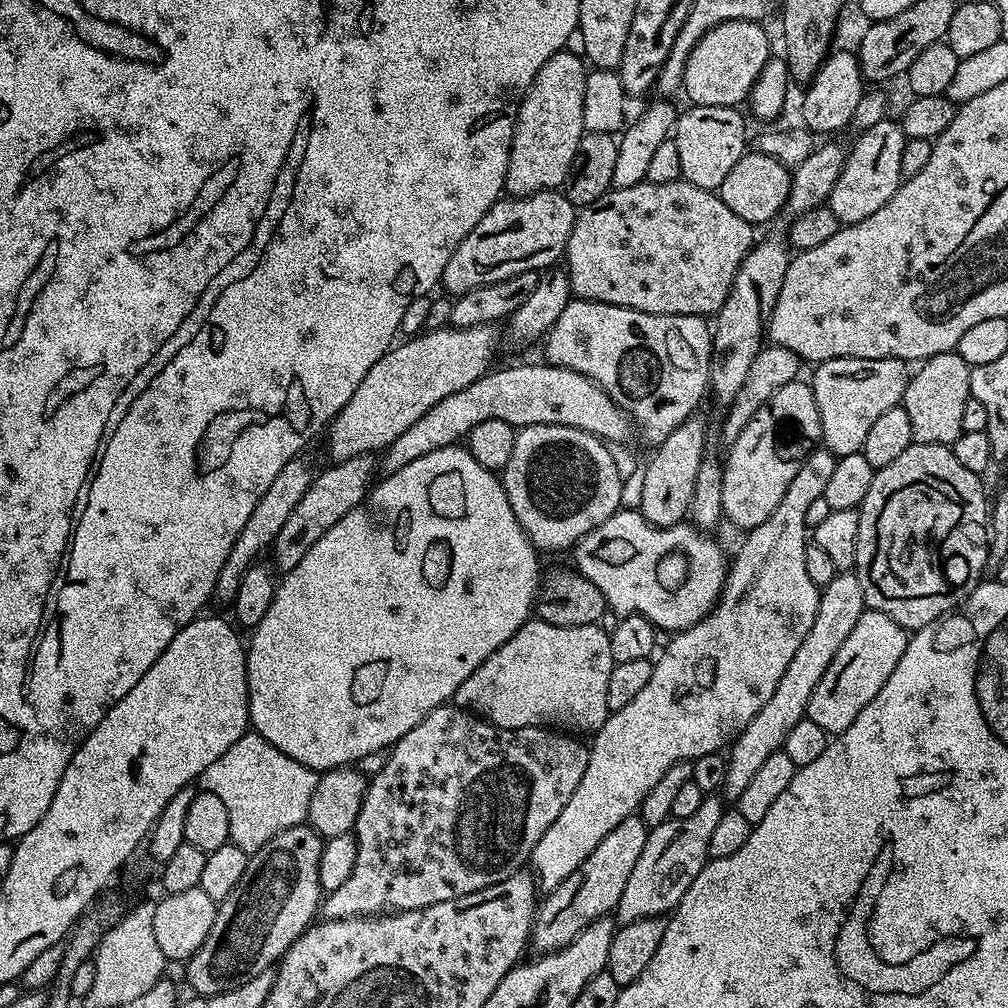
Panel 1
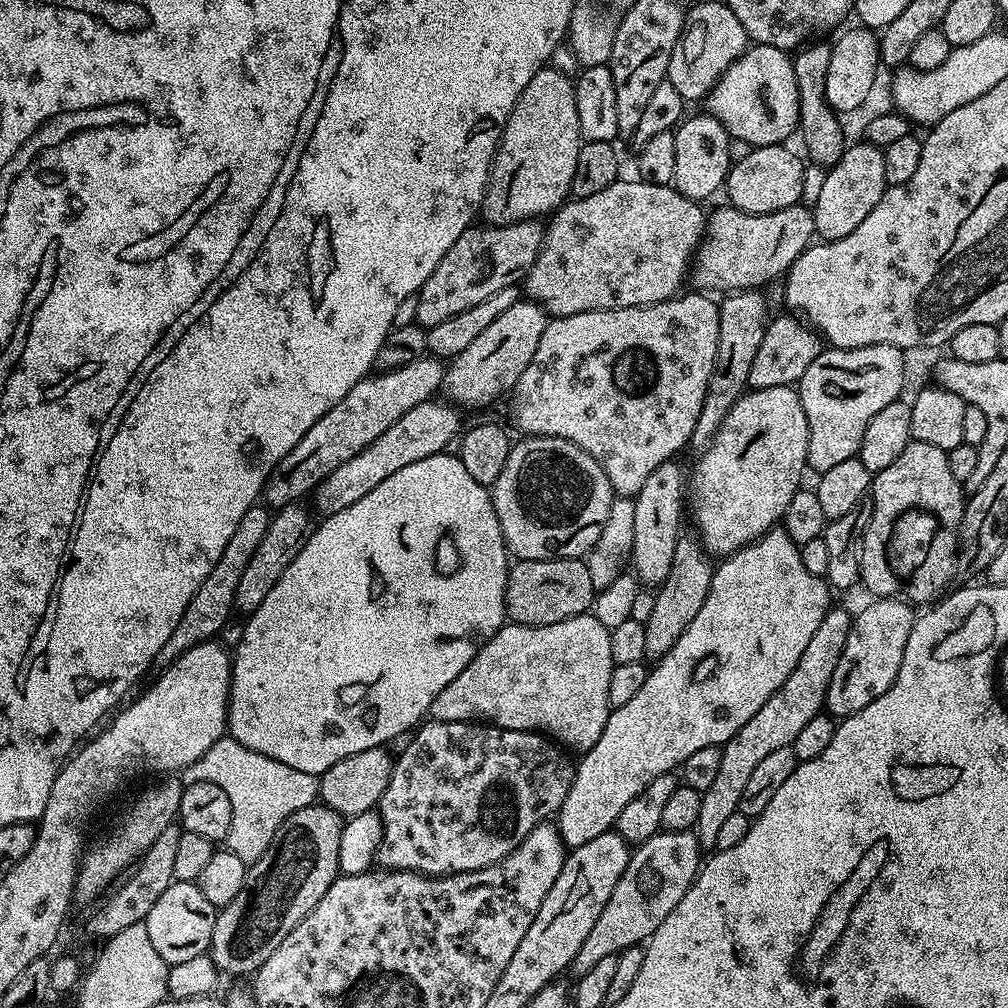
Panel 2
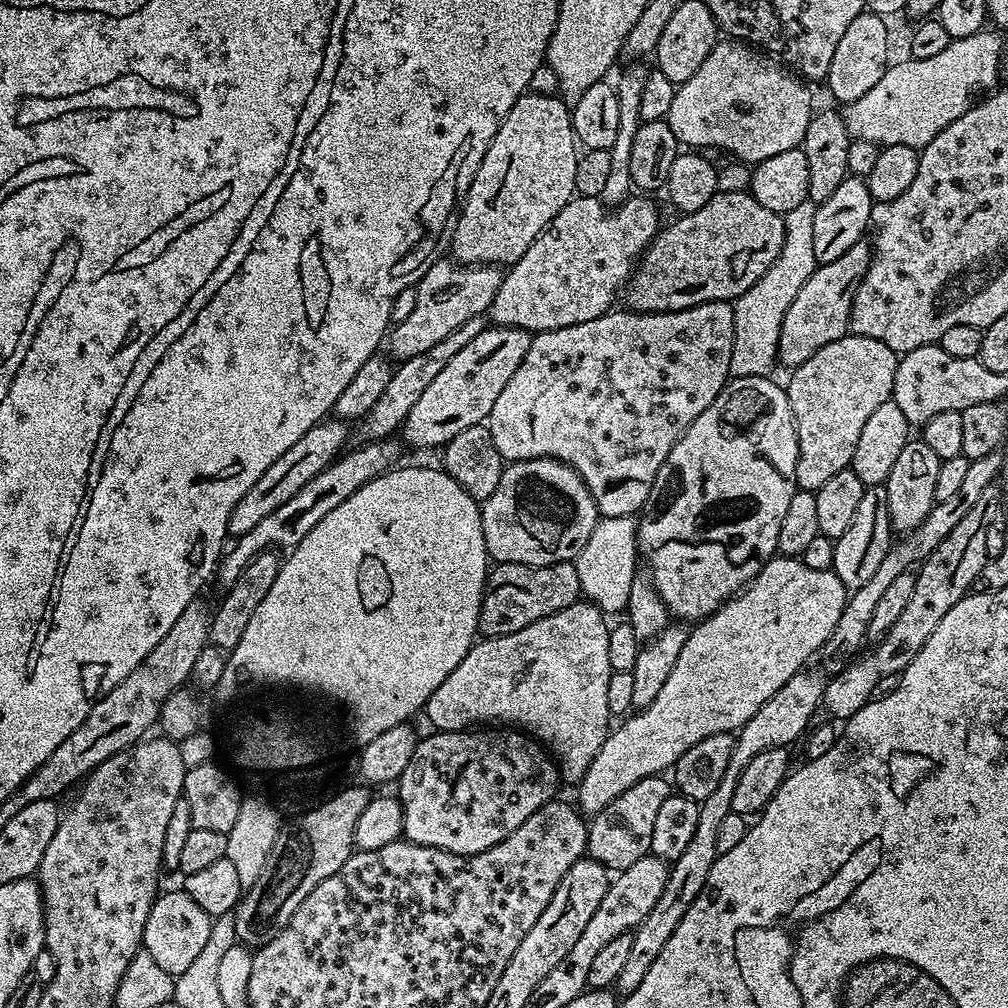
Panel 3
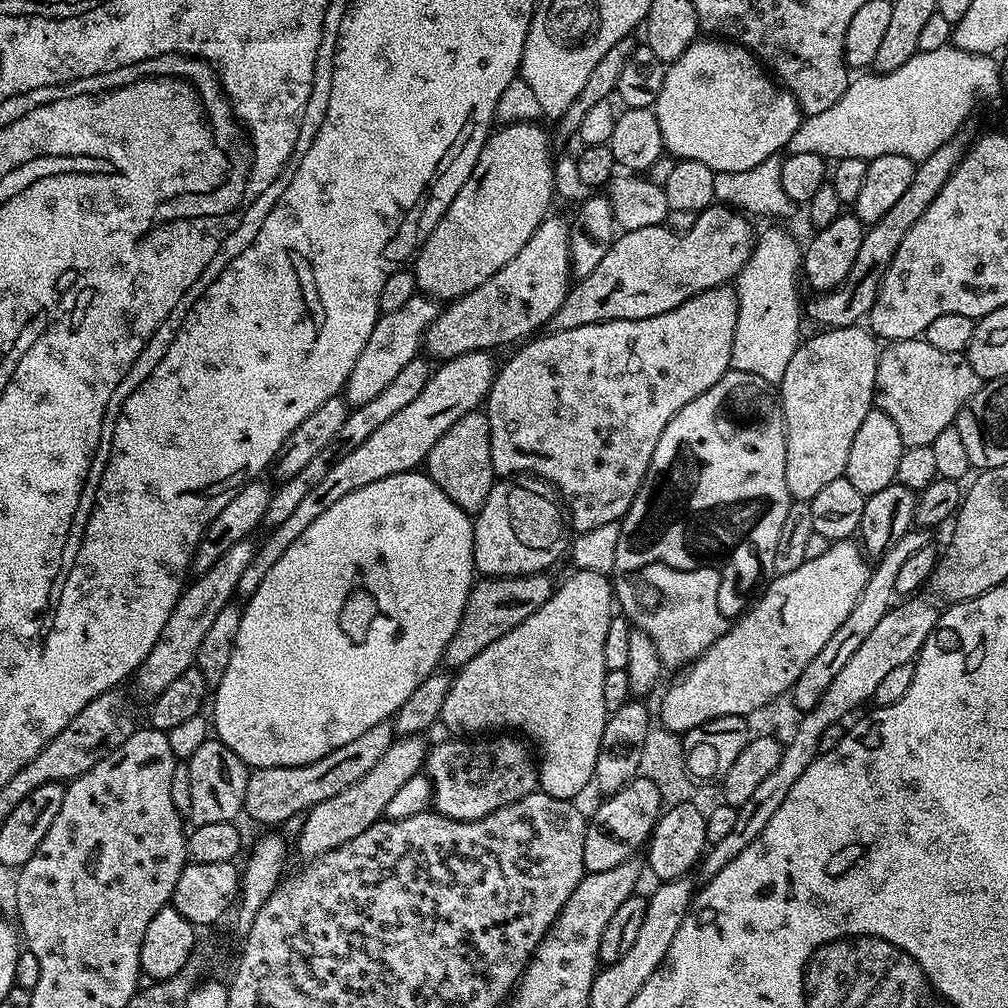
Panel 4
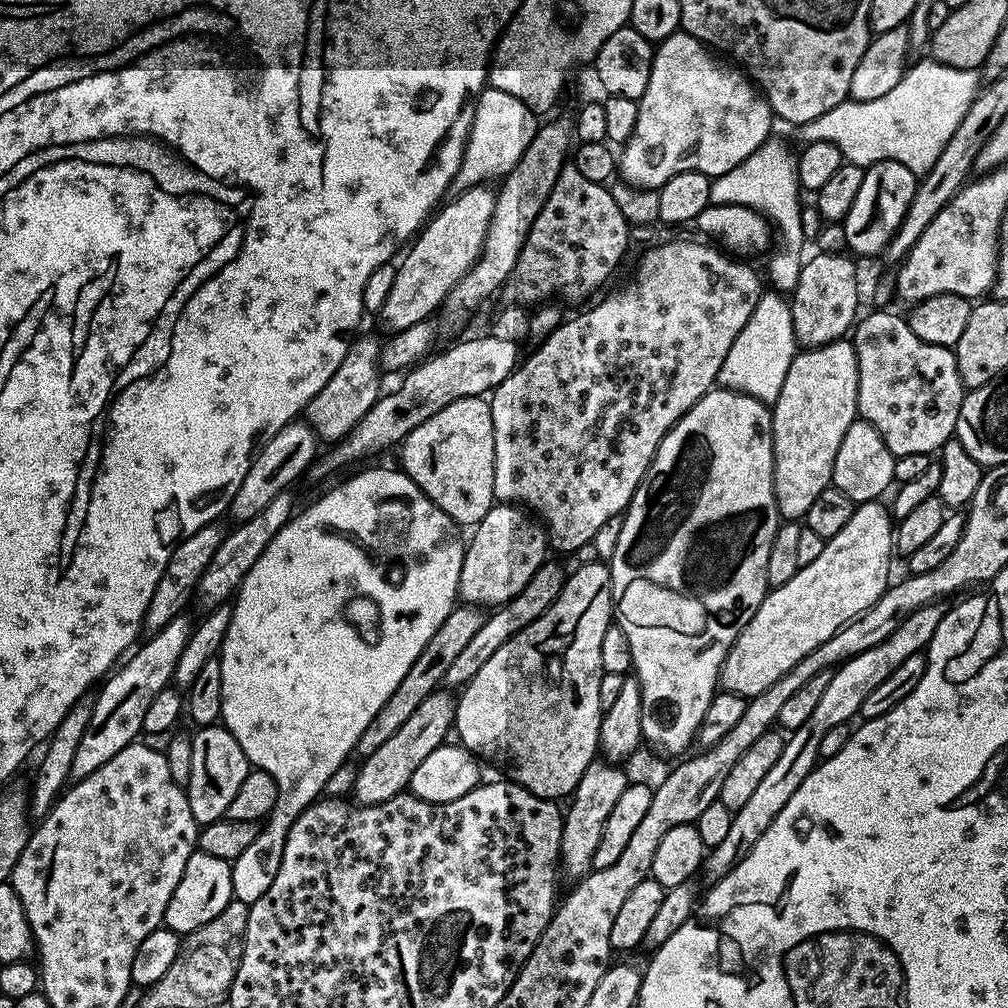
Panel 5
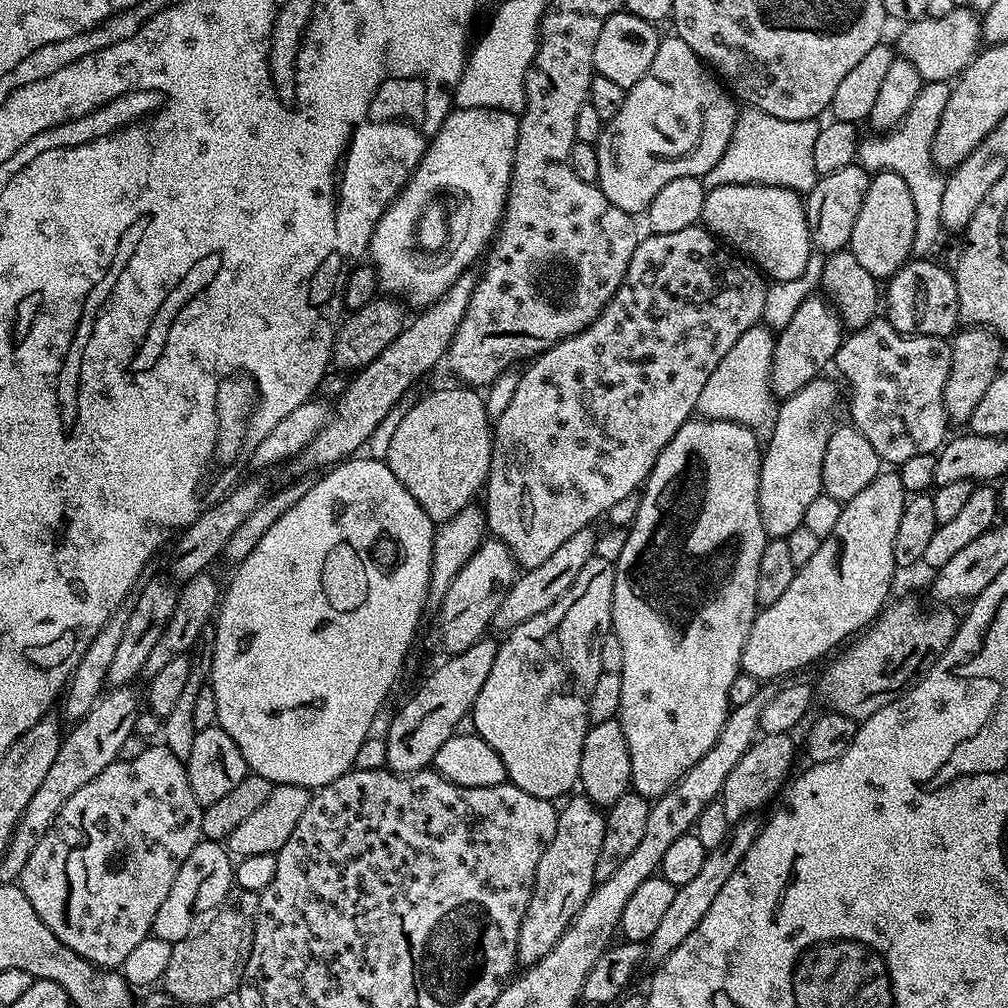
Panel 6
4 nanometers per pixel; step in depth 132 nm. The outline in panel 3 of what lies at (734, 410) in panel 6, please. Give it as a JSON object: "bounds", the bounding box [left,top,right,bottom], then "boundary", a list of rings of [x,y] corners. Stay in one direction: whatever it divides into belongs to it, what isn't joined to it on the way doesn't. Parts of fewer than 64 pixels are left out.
{"bounds":[730,200,818,377],"boundary":[[[813,200],[802,202],[802,206],[783,213],[784,237],[782,250],[774,258],[774,266],[746,290],[732,304],[734,314],[734,350],[730,354],[732,376],[771,377],[772,367],[778,364],[778,334],[782,334],[782,318],[790,310],[790,302],[802,290],[802,282],[814,274],[818,266],[814,258],[814,214],[816,203]]]}

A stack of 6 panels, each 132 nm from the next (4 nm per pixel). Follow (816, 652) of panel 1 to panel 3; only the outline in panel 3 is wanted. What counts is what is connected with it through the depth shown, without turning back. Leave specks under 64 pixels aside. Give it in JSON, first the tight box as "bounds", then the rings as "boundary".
{"bounds":[614,666,829,994],"boundary":[[[805,666],[798,670],[798,674],[794,674],[794,678],[790,678],[790,682],[786,682],[786,686],[782,686],[782,690],[778,690],[778,694],[766,701],[762,710],[758,710],[758,714],[754,714],[754,718],[750,718],[750,722],[746,722],[735,733],[735,744],[725,774],[715,789],[704,800],[699,801],[698,826],[694,830],[694,838],[690,838],[686,850],[682,850],[682,854],[678,854],[678,858],[671,861],[662,895],[658,897],[658,902],[654,902],[650,914],[646,914],[646,918],[642,918],[640,925],[631,933],[630,955],[614,985],[617,993],[627,994],[634,991],[638,982],[646,978],[646,970],[654,966],[654,958],[662,954],[662,946],[670,942],[670,934],[678,930],[678,922],[686,918],[686,910],[690,910],[694,898],[698,898],[702,886],[706,886],[710,866],[714,866],[718,855],[718,829],[726,819],[726,814],[733,811],[734,786],[746,762],[750,762],[750,758],[754,758],[755,755],[762,754],[762,750],[792,746],[796,739],[799,741],[809,731],[813,723],[812,715],[821,711],[829,677],[823,667],[812,667]]]}

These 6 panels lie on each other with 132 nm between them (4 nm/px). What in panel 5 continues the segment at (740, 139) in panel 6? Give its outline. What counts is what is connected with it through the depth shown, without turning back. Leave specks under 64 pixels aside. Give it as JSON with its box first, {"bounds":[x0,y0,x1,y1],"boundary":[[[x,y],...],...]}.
{"bounds":[710,138,806,294],"boundary":[[[770,138],[762,146],[758,146],[758,150],[754,150],[754,154],[750,154],[750,158],[746,158],[746,162],[738,162],[738,166],[734,166],[734,170],[730,170],[721,176],[711,177],[712,185],[710,186],[710,204],[718,206],[746,206],[750,210],[754,210],[758,214],[762,214],[768,223],[772,226],[774,233],[774,247],[771,249],[768,260],[768,276],[766,272],[766,280],[768,280],[773,289],[781,294],[790,294],[798,286],[798,274],[802,270],[806,259],[806,241],[802,232],[802,189],[800,179],[796,173],[796,157],[795,151],[788,149],[788,144],[784,140],[776,140]]]}

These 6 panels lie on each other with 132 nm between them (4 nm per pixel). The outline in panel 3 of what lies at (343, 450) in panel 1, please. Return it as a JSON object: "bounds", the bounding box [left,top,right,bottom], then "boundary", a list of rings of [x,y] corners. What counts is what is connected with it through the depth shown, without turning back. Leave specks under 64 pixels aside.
{"bounds":[229,418,350,537],"boundary":[[[325,418],[306,430],[306,434],[302,434],[302,438],[298,438],[298,442],[294,442],[294,446],[290,446],[290,450],[286,450],[286,454],[282,454],[282,458],[278,458],[278,462],[274,462],[274,466],[270,466],[270,470],[266,470],[266,474],[262,474],[262,478],[258,478],[250,490],[246,490],[246,494],[242,494],[242,502],[238,502],[230,514],[229,537],[246,534],[246,530],[262,522],[266,514],[274,514],[282,502],[290,502],[290,498],[294,498],[294,494],[298,494],[298,490],[302,490],[310,478],[326,470],[326,466],[341,455],[347,440],[350,440],[349,425],[339,418]]]}

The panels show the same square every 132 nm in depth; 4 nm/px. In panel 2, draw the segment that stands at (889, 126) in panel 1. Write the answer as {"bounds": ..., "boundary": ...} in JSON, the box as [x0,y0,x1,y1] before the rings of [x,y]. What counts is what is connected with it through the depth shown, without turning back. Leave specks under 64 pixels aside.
{"bounds":[811,142,886,241],"boundary":[[[867,142],[849,143],[844,149],[842,158],[826,171],[826,183],[818,194],[818,202],[811,205],[816,236],[821,241],[846,238],[882,198],[886,182],[886,158],[883,148]]]}

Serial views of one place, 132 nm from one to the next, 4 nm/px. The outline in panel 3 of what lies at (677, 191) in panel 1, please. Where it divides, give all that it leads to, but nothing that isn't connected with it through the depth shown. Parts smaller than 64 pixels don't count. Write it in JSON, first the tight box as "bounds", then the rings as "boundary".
{"bounds":[487,194,662,334],"boundary":[[[632,194],[629,195],[627,200],[623,200],[621,204],[609,206],[598,196],[573,195],[572,201],[548,223],[544,232],[538,234],[538,238],[534,238],[534,242],[530,242],[526,254],[522,254],[522,258],[515,260],[507,271],[504,272],[502,286],[498,286],[498,292],[494,294],[492,305],[488,307],[487,319],[497,328],[521,328],[535,334],[538,332],[549,332],[550,330],[562,330],[566,326],[578,326],[582,322],[594,322],[594,318],[605,316],[606,313],[613,311],[615,304],[612,303],[618,300],[622,289],[628,283],[628,277],[632,275],[632,269],[636,267],[640,257],[643,256],[649,244],[652,243],[652,239],[656,237],[656,233],[662,227],[660,212],[656,209],[656,204],[652,200],[655,199],[649,198],[644,194]]]}

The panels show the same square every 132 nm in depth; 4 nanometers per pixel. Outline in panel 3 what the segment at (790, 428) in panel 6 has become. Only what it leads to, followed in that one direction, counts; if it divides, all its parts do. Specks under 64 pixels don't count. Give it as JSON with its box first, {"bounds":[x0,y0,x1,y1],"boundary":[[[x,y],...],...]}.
{"bounds":[786,334,898,492],"boundary":[[[849,334],[791,369],[786,391],[798,434],[797,489],[815,492],[822,482],[851,465],[862,426],[876,407],[892,398],[897,359],[898,353],[886,342]]]}

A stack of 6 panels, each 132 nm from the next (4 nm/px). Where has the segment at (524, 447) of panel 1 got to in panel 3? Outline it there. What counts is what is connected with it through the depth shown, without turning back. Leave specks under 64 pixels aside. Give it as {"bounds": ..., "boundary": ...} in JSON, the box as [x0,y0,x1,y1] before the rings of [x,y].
{"bounds":[480,460,601,568],"boundary":[[[518,460],[505,467],[494,494],[483,500],[480,517],[486,550],[496,564],[537,568],[574,561],[601,515],[586,482],[569,464],[560,460]]]}

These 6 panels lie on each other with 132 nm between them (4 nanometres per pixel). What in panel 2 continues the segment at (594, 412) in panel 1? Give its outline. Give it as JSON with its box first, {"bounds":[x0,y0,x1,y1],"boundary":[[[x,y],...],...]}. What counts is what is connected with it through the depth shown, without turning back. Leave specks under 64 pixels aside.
{"bounds":[314,398,461,517],"boundary":[[[433,398],[426,402],[418,402],[390,426],[390,430],[384,431],[379,438],[374,438],[370,446],[366,446],[350,462],[342,462],[338,470],[334,470],[323,482],[316,487],[314,499],[316,499],[315,511],[321,517],[333,516],[338,510],[346,510],[346,506],[354,506],[358,498],[363,498],[390,478],[390,474],[411,466],[413,462],[422,462],[422,458],[430,458],[434,454],[445,451],[448,443],[455,441],[461,435],[459,407],[445,402],[440,398]]]}

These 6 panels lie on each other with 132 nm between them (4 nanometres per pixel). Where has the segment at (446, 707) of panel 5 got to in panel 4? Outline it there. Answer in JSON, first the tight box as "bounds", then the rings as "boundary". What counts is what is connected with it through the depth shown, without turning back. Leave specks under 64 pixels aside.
{"bounds":[294,736,429,858],"boundary":[[[400,736],[393,739],[390,750],[378,758],[374,770],[363,778],[358,778],[354,786],[342,790],[342,794],[334,794],[334,798],[326,798],[326,802],[318,802],[309,808],[305,815],[305,825],[300,836],[294,840],[294,848],[304,858],[315,858],[350,842],[350,838],[358,838],[362,830],[370,830],[370,826],[384,816],[390,798],[410,778],[421,775],[428,758],[429,745],[424,744],[425,737]]]}

